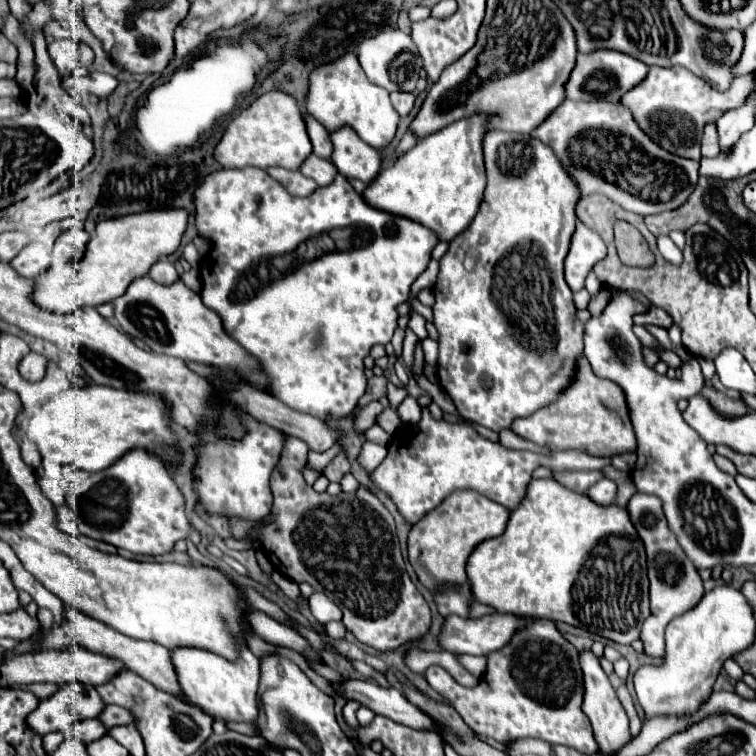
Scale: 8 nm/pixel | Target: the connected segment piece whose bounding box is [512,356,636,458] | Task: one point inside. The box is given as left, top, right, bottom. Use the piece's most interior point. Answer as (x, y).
(604, 430)

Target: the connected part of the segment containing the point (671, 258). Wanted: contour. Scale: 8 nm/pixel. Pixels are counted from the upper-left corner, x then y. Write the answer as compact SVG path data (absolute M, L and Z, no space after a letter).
M659 236L657 246L664 258L670 263L679 265L682 263L682 251L672 242L669 236Z

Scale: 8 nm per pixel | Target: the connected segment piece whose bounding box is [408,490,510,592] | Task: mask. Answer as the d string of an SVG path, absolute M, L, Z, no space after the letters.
M474 490L452 492L438 508L428 512L410 530L408 558L418 574L418 580L432 592L438 588L438 584L462 584L466 580L466 560L472 550L480 542L500 536L506 528L508 516L508 508Z

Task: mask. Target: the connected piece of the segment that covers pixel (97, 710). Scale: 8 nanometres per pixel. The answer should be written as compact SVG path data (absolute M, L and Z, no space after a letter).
M70 682L60 686L50 698L42 700L34 714L28 716L28 726L40 736L48 732L72 732L76 720L96 718L102 714L106 704L94 686Z

